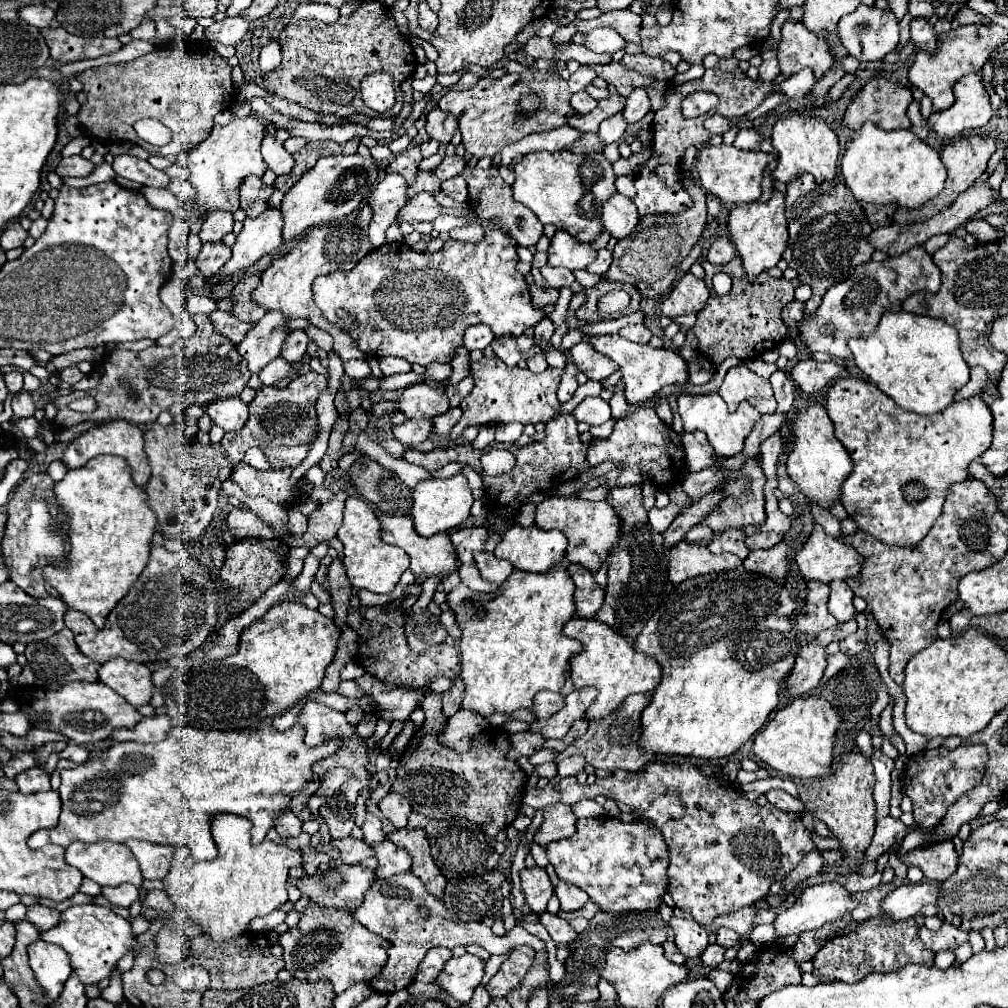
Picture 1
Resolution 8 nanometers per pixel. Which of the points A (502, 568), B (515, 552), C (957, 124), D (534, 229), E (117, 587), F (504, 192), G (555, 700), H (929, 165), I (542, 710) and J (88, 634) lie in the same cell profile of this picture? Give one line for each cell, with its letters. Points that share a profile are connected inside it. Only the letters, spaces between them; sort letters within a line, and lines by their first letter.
A
B
C
D F
E
G I
H
J

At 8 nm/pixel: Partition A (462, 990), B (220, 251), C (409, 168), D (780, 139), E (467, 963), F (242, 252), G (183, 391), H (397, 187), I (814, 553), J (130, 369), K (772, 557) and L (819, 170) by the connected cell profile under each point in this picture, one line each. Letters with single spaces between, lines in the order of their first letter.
A E
B
C
D L
F
G J
H
I
K

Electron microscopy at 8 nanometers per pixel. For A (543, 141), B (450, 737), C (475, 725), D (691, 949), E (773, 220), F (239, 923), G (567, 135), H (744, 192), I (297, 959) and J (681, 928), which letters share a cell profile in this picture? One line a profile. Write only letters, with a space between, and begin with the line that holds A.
A G
B C
D J
E
F
H
I

